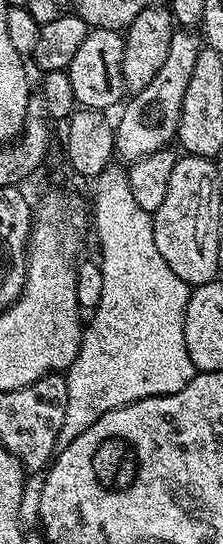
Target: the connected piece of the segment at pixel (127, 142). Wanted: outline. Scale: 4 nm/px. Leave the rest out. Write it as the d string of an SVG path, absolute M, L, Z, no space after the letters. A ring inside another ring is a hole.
M174 31L167 59L163 61L162 68L155 73L155 78L151 78L151 83L143 86L143 90L132 93L124 101L120 109L121 117L116 117L115 120L116 155L122 161L138 160L147 154L155 154L161 148L168 148L174 143L179 126L179 114L183 110L183 94L187 94L191 69L195 66L195 58L199 58L202 47L202 37L196 31Z

